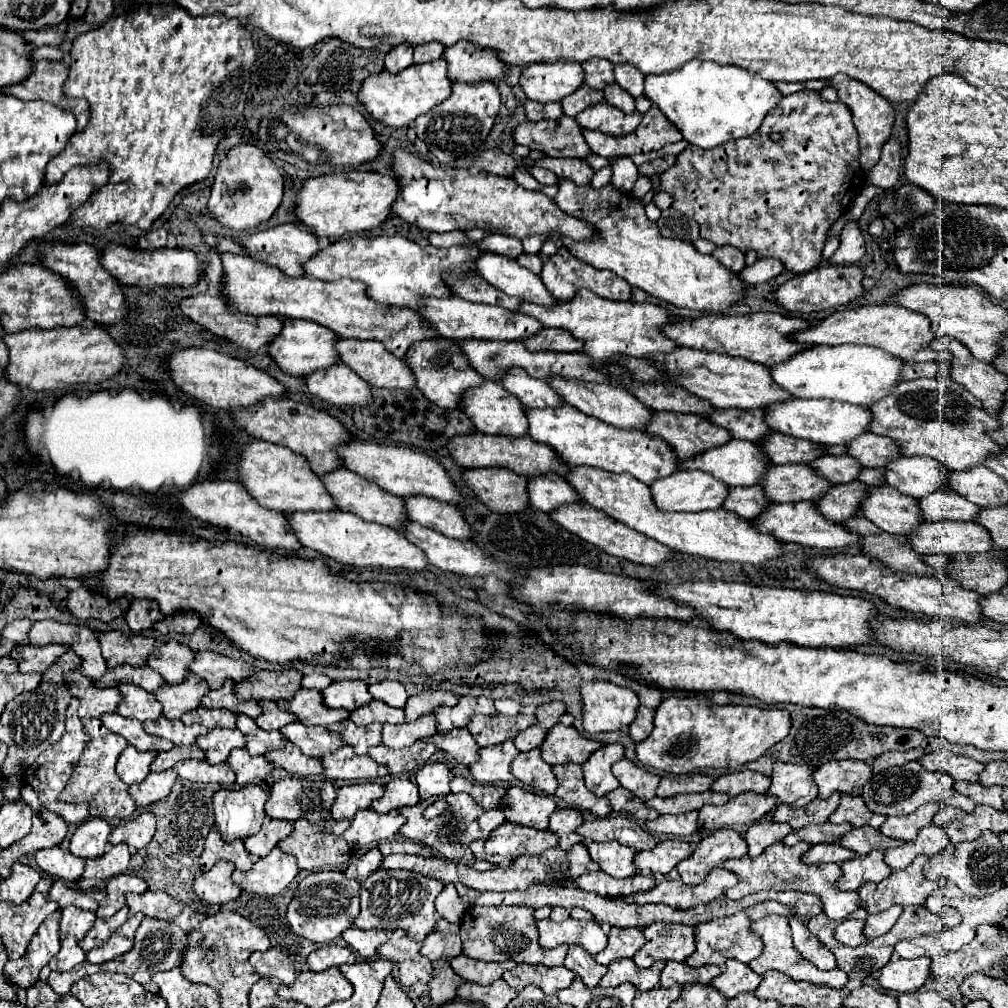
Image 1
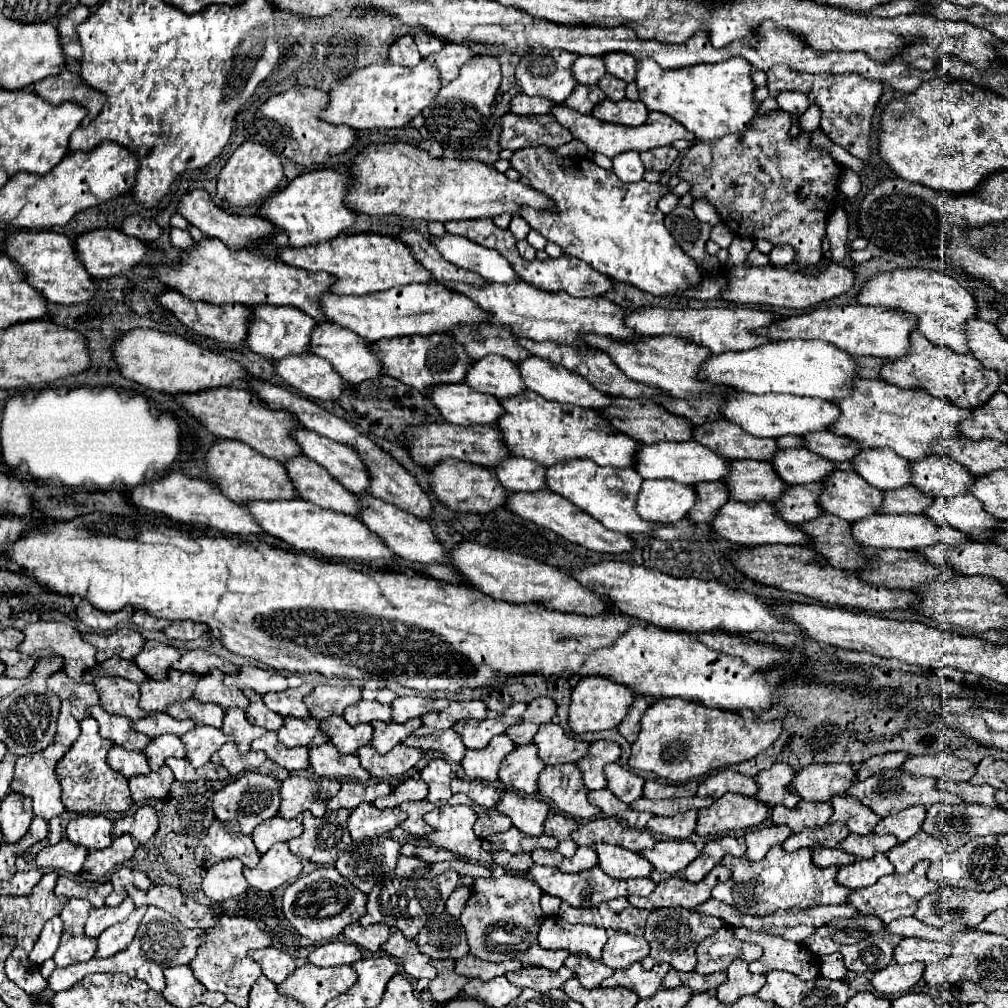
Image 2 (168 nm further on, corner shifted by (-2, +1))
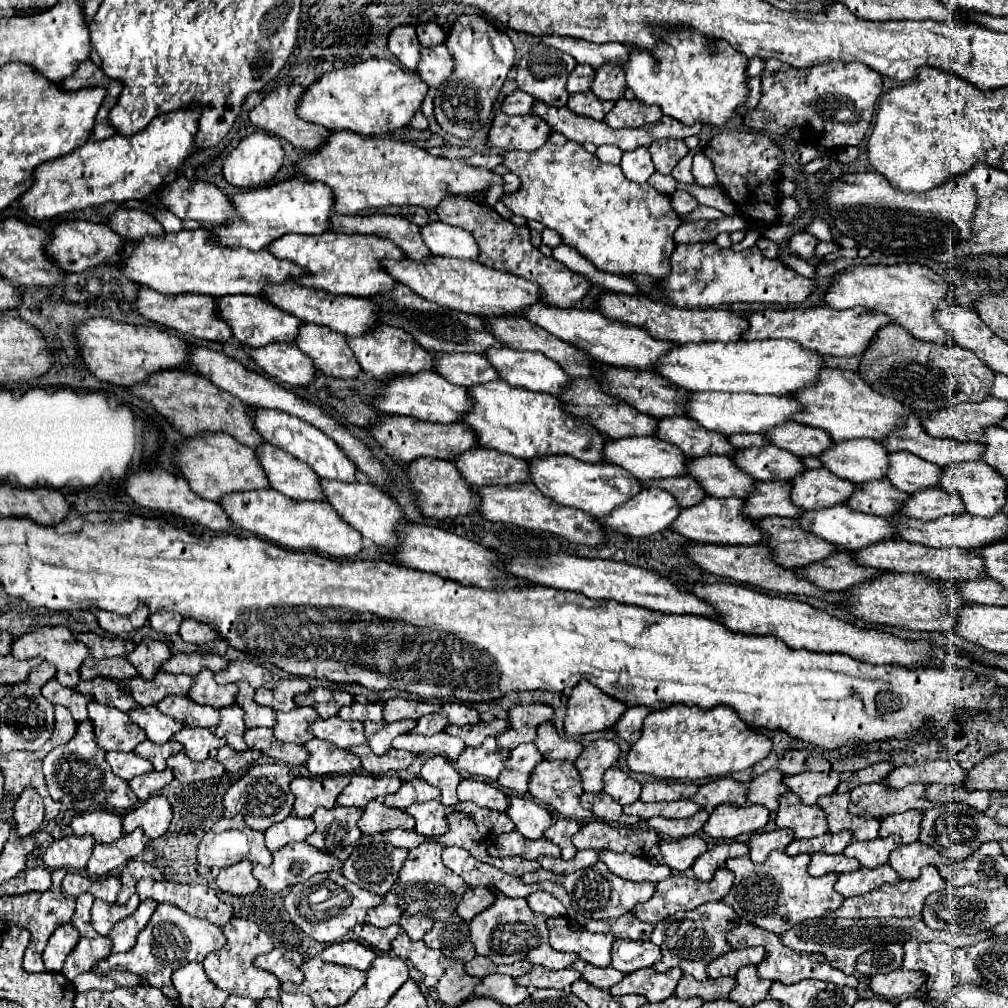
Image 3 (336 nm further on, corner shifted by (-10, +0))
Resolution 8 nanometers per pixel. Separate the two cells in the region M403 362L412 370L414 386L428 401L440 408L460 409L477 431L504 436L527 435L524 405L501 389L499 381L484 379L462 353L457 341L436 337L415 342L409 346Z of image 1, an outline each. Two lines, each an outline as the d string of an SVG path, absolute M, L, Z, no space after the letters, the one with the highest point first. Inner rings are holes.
M436 337L424 339L409 346L403 362L412 370L414 386L428 401L445 409L458 409L464 390L480 386L484 382L482 375L474 369L466 355L462 353L457 341Z
M484 379L480 386L464 390L458 409L468 416L477 431L485 434L504 436L525 436L528 430L528 420L525 417L525 407L512 394L501 389L499 381Z

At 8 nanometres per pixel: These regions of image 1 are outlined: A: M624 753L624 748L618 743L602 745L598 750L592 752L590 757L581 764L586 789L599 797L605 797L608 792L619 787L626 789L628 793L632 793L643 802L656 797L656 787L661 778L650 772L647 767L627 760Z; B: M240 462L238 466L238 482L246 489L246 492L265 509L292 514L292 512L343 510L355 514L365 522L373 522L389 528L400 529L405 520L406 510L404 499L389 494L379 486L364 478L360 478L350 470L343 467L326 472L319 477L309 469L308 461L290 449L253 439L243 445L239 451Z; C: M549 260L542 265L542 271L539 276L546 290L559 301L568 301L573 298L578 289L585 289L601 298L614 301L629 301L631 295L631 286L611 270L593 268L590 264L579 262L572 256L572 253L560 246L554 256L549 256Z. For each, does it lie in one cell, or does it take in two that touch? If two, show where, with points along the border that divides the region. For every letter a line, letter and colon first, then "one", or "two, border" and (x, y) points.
A: two, border (625, 757), (616, 761), (610, 769), (620, 786)
B: two, border (319, 476), (320, 483), (327, 491), (336, 508)
C: one

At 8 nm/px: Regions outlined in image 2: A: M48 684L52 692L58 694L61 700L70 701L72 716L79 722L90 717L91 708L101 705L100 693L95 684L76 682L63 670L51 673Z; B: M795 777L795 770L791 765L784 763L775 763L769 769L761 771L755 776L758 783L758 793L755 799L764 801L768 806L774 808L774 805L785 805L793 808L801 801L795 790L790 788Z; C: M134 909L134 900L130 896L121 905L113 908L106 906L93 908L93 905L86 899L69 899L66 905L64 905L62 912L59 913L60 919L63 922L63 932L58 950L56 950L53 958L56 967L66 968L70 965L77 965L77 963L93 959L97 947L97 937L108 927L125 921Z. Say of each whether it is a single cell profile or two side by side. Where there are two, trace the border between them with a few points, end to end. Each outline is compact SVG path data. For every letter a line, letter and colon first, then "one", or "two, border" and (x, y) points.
A: one
B: one
C: two, border (93, 908), (88, 913), (83, 931), (88, 936), (96, 939)

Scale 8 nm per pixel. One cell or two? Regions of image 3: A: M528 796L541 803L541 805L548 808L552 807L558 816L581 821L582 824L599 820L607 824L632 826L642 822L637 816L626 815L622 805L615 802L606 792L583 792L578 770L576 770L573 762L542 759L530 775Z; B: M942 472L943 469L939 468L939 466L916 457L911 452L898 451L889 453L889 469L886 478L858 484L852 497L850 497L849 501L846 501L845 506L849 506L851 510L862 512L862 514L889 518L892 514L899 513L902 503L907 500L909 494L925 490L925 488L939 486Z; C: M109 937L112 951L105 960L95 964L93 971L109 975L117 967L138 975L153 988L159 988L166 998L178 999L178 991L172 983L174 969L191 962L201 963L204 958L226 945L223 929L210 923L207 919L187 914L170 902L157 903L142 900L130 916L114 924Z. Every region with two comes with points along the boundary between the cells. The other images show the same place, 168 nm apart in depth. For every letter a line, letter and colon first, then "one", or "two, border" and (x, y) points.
A: two, border (583, 792), (579, 796), (579, 803), (589, 810), (596, 819)
B: two, border (885, 478), (898, 490), (904, 491), (908, 495)
C: two, border (158, 903), (148, 921), (137, 934), (134, 945), (127, 951), (111, 953)

